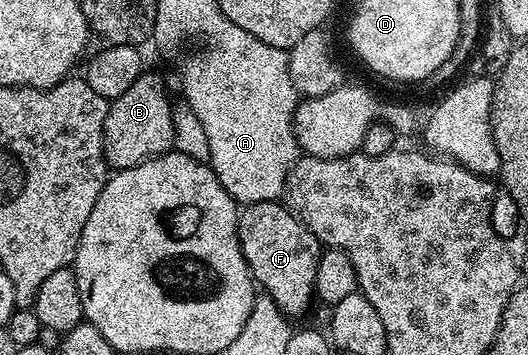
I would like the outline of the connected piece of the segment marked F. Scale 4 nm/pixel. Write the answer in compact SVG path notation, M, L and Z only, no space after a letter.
M264 201L263 203L251 203L240 210L237 218L237 234L245 262L249 265L249 272L253 274L254 282L260 288L261 285L265 288L262 289L264 296L275 299L277 306L290 319L296 319L300 313L307 312L309 304L314 304L315 301L317 291L315 275L323 252L323 246L315 239L313 232L295 214L289 212L284 204L277 201Z

